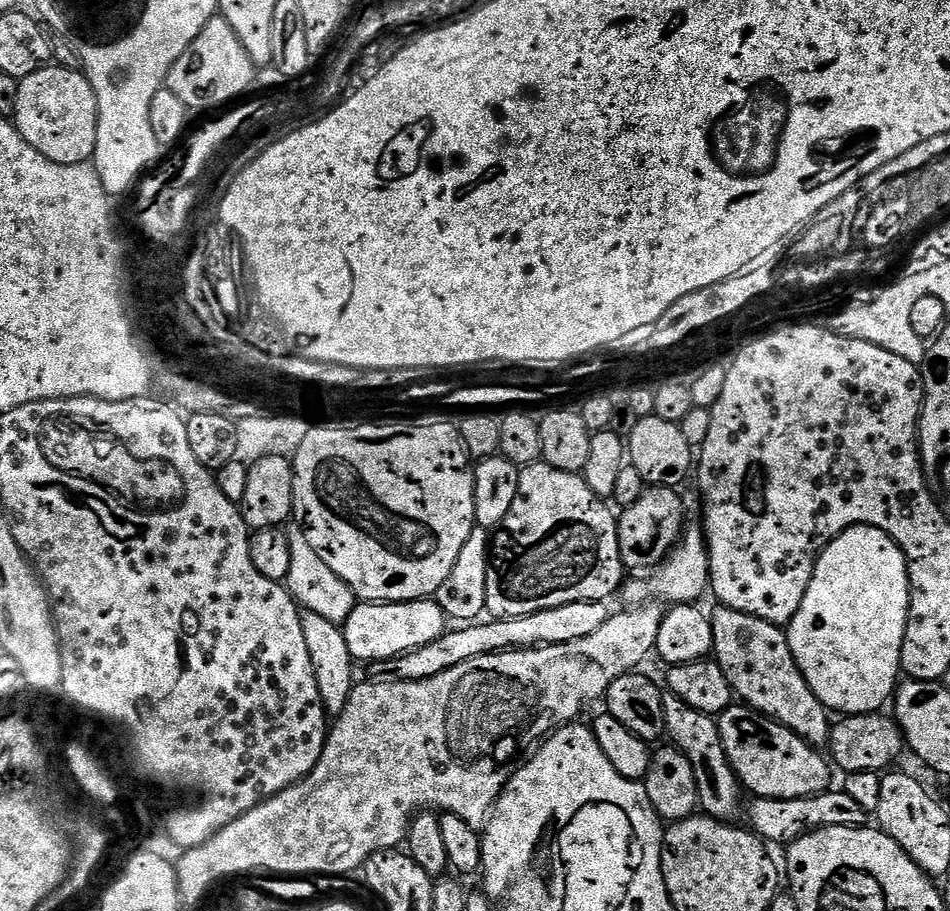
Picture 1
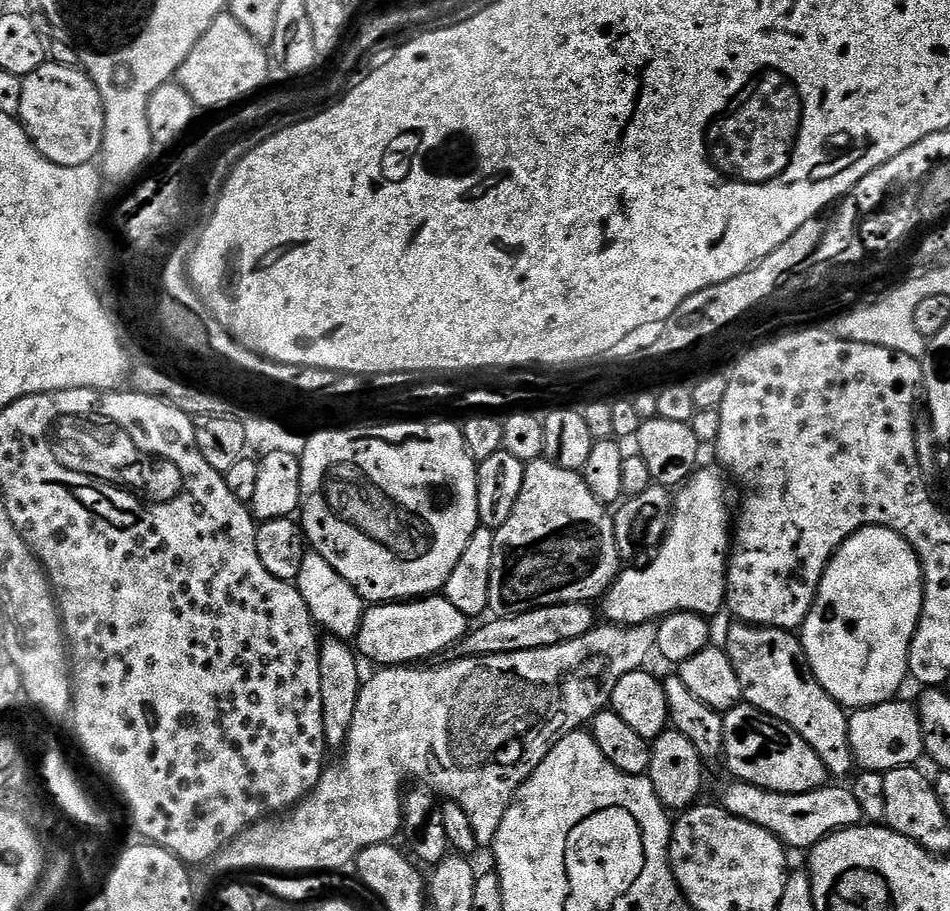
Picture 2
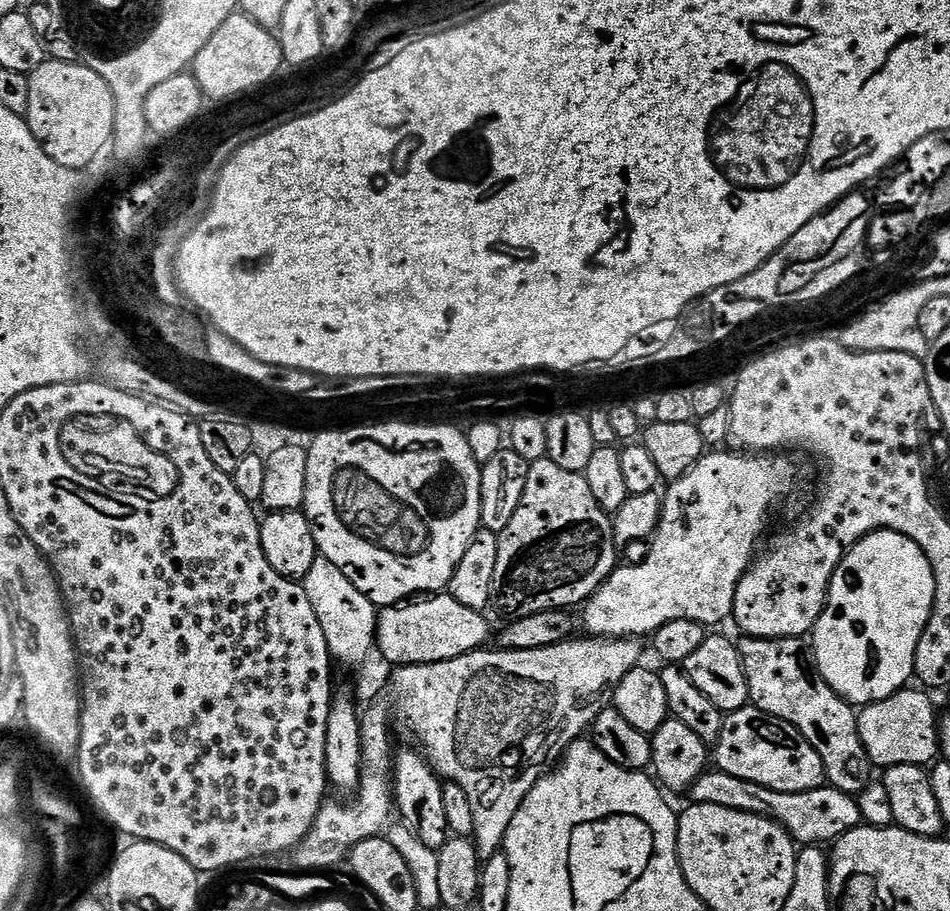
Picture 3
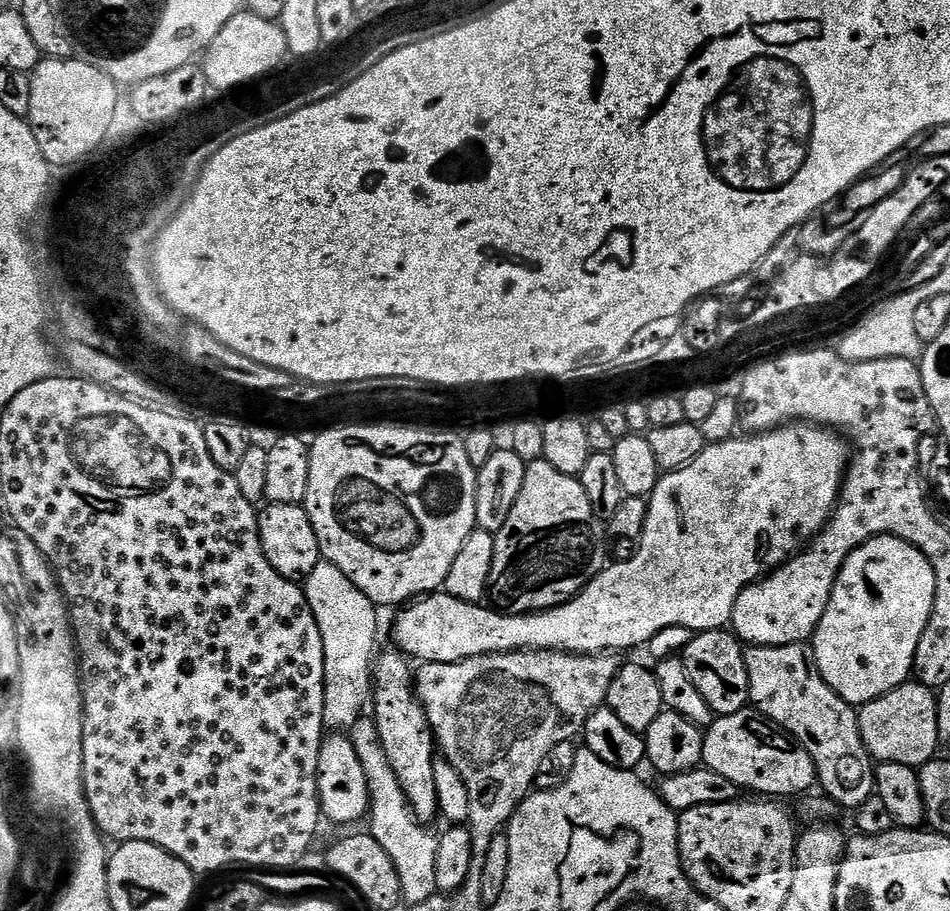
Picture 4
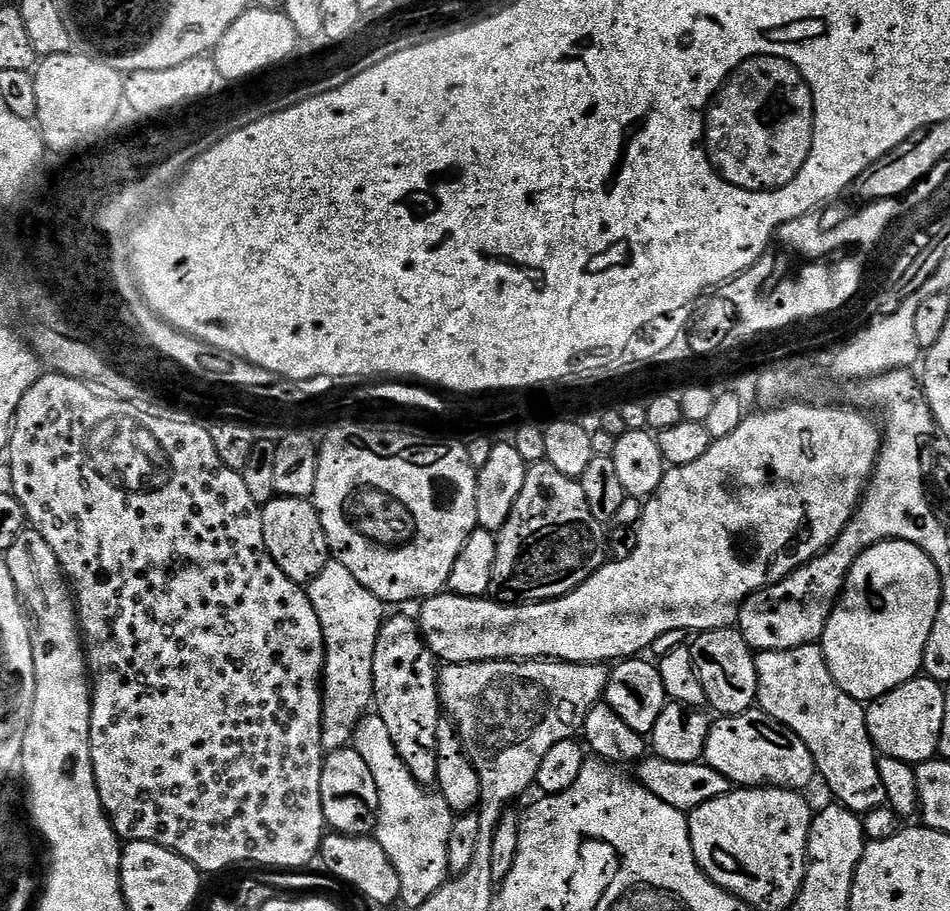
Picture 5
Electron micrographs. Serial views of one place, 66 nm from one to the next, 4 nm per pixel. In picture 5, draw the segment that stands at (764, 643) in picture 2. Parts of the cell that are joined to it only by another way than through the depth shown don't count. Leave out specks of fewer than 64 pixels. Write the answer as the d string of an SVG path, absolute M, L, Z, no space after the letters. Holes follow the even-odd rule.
M819 643L790 650L756 652L758 690L756 704L760 711L782 722L810 750L818 775L828 784L828 791L839 803L857 814L888 803L882 778L878 778L878 753L866 726L865 705L850 698L834 682Z

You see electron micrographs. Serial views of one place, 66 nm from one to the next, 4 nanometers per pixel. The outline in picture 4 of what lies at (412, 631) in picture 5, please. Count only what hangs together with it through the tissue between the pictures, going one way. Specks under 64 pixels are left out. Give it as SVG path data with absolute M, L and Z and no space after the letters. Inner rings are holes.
M381 651L374 660L374 719L384 756L389 760L402 790L408 796L408 804L413 808L413 814L422 824L428 826L432 824L432 819L437 819L440 811L437 783L434 780L438 745L436 737L432 735L426 710L416 697L414 668L411 668L413 665L403 652L391 651Z

